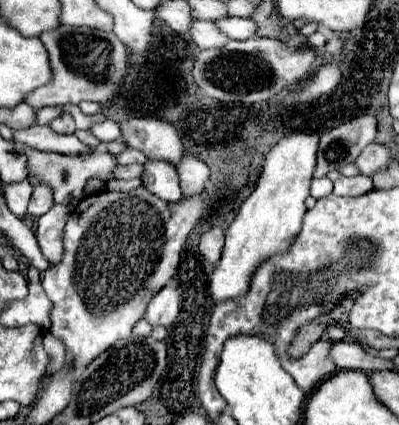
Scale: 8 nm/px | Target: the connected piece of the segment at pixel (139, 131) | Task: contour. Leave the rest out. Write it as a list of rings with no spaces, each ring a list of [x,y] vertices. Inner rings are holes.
[[[131,118],[119,122],[121,128],[121,142],[129,148],[145,152],[147,158],[167,160],[177,164],[183,158],[183,144],[179,132],[173,124],[157,120],[157,118]],[[141,140],[155,140],[155,142],[141,142]]]

